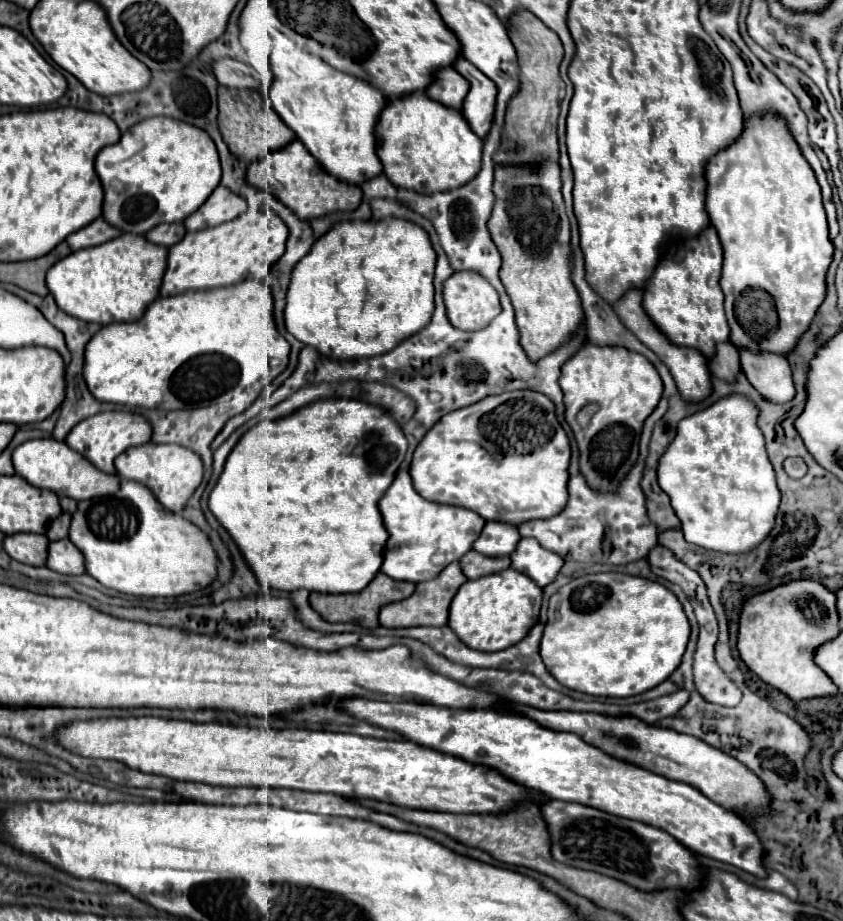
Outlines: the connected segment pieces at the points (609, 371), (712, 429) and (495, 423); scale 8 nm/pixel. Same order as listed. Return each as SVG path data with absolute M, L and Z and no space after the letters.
M585 343L579 351L573 353L571 359L563 363L559 385L567 407L581 409L589 401L601 405L587 429L575 427L571 419L567 421L575 429L583 477L593 489L611 491L617 483L621 483L631 465L637 461L643 421L657 407L663 393L659 373L647 359L643 359L643 355L637 355L625 347Z
M727 395L713 405L679 421L675 439L667 445L657 465L659 487L669 495L685 539L703 549L719 553L745 553L761 543L773 529L779 509L779 489L775 471L765 451L763 433L757 427L759 409L745 395Z
M507 391L491 395L471 407L451 411L451 415L443 415L443 419L427 431L415 449L411 477L415 489L425 499L475 509L485 521L497 519L521 525L531 519L547 519L563 511L567 503L569 459L569 439L555 417L555 405L551 399L537 391Z

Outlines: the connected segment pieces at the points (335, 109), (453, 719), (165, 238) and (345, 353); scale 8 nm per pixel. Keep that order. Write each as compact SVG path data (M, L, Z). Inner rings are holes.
M277 33L269 55L273 83L269 97L283 123L295 131L309 153L323 163L325 171L347 183L361 185L363 181L383 171L375 153L375 123L385 107L385 97L363 79L347 75L323 63L315 55L303 51L287 35Z
M347 699L343 703L341 701L335 703L335 707L341 707L341 709L349 711L353 717L363 719L371 725L399 731L403 737L407 737L415 743L421 743L425 747L431 747L435 751L443 751L443 753L461 757L461 759L471 761L471 763L489 765L489 767L501 771L511 781L525 785L529 789L537 789L537 791L549 795L551 799L575 801L575 803L583 803L583 805L589 805L595 809L603 809L611 815L643 821L647 825L653 825L657 829L667 831L679 843L683 843L685 847L689 847L691 851L695 851L699 855L729 863L729 865L739 867L739 869L753 873L757 877L765 877L765 871L761 867L761 857L763 857L761 841L735 813L723 811L723 807L719 807L717 803L711 803L699 789L695 789L687 783L671 781L667 777L655 775L647 769L641 769L637 765L625 763L621 759L615 759L615 757L603 753L597 747L583 743L583 739L575 733L551 731L551 729L537 725L533 719L525 719L521 715L507 715L507 713L503 715L497 711L473 711L473 709L463 711L463 709L437 707L437 705L429 705L429 703L383 703L383 701L371 701L371 699Z
M165 223L163 227L153 227L153 231L149 231L145 237L147 237L151 243L171 247L173 243L181 241L183 235L185 235L183 223L169 223L169 225Z
M397 219L341 221L321 235L311 251L295 265L287 291L285 325L305 345L333 359L365 359L383 355L421 331L433 313L433 269L437 253L419 225Z

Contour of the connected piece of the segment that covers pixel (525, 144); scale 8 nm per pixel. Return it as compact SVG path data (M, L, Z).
M519 9L507 21L509 37L517 51L519 61L519 89L507 103L505 125L501 131L501 143L493 159L499 165L511 163L539 163L545 157L559 157L557 119L559 105L565 97L565 85L559 77L559 63L563 59L563 45L555 31L547 29L531 11Z

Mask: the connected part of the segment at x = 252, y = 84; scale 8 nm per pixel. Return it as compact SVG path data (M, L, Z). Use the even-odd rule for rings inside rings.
M223 57L213 63L213 73L217 81L225 87L237 89L255 89L259 83L255 79L255 69L247 63L241 63L231 57Z

